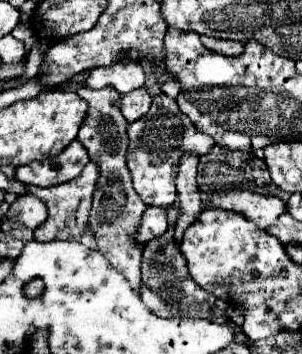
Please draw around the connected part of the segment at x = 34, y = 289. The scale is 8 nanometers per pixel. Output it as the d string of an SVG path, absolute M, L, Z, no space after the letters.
M34 278L34 280L26 282L26 286L24 286L26 298L40 298L42 296L42 290L44 290L44 284L42 284L40 278Z

